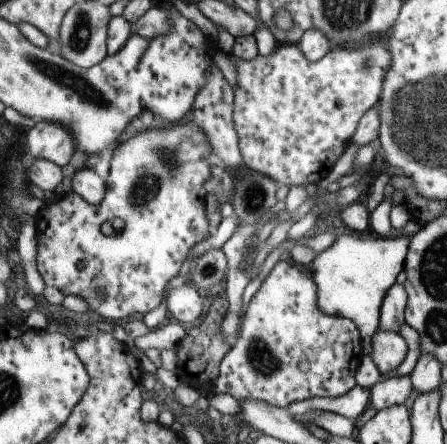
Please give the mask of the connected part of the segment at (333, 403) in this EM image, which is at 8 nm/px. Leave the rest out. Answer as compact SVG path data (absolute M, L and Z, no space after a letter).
M357 384L350 391L342 396L334 398L312 397L308 400L295 402L286 409L294 419L303 419L306 414L311 412L328 411L348 420L355 420L368 407L369 389L359 387Z

